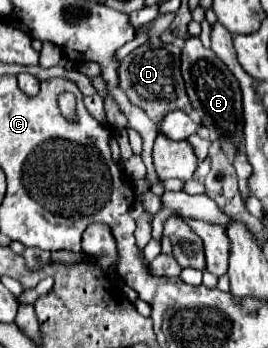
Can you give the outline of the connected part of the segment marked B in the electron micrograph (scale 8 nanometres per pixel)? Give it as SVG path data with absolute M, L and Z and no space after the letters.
M188 37L182 49L182 77L186 83L186 93L194 111L198 111L202 125L208 127L210 137L220 137L222 151L226 155L236 153L242 145L244 135L244 117L242 117L242 91L234 75L218 61L218 55L212 49L206 49L198 37Z

